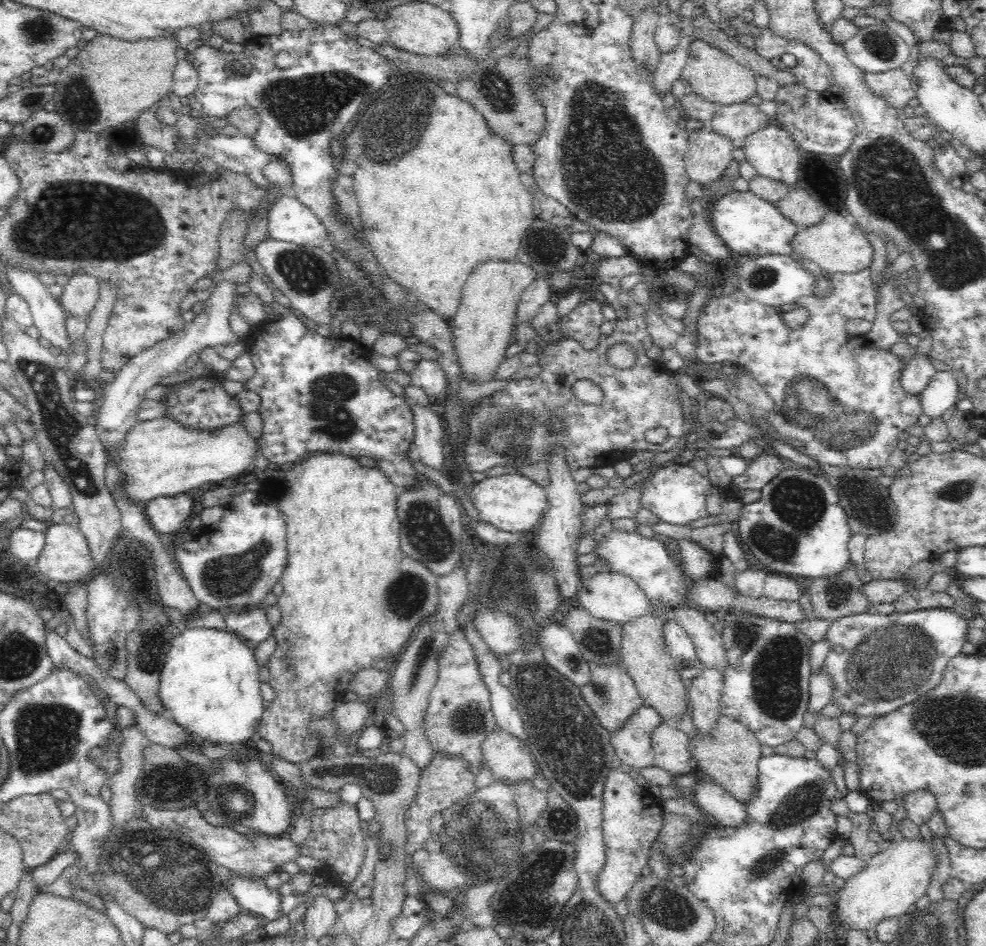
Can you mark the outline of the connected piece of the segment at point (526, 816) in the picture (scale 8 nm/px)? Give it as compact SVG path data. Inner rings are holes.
M516 780L516 782L506 782L512 789L515 796L515 803L521 815L523 824L529 825L537 823L540 814L546 808L546 795L534 787L531 780Z

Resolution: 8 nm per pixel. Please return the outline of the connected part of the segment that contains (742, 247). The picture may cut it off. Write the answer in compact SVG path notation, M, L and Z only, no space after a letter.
M750 190L732 191L718 198L709 220L716 235L738 256L758 258L782 254L795 257L791 243L799 230L796 223L780 213L774 203L764 201Z

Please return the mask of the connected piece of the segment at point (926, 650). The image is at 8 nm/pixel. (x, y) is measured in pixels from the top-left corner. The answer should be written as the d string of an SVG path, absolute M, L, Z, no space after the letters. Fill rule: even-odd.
M948 608L897 611L893 614L864 612L836 619L825 633L830 650L823 663L824 670L834 681L831 702L840 706L844 713L854 713L859 719L870 715L882 717L916 701L938 686L948 661L961 653L966 642L968 623L964 615Z

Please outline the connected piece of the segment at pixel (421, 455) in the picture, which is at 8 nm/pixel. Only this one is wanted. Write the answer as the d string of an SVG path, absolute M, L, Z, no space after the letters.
M409 402L414 423L413 446L417 458L426 466L443 472L444 452L442 452L441 414L435 404L421 404Z

